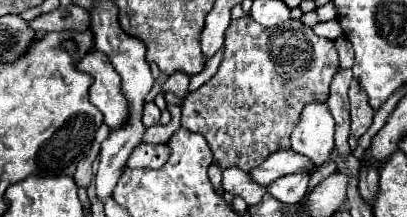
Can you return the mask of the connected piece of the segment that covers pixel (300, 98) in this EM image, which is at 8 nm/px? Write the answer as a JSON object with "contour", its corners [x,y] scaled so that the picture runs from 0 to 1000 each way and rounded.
{"contour":[[[614,74],[570,92],[555,147],[550,267],[536,332],[486,415],[467,424],[447,470],[447,581],[472,608],[491,608],[511,645],[541,774],[585,765],[590,783],[614,793],[678,691],[713,682],[713,608],[722,599],[742,498],[762,470],[796,470],[806,452],[806,396],[826,323],[830,249],[821,230],[821,194],[776,166],[767,129],[732,92],[713,92],[673,129],[649,129]]]}

